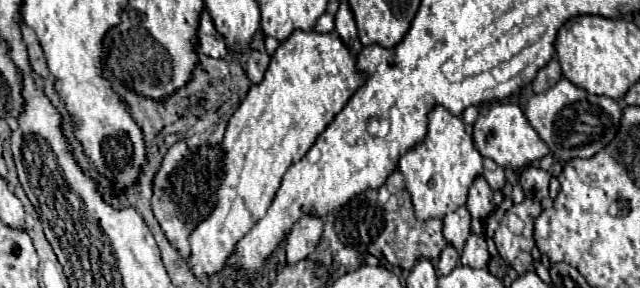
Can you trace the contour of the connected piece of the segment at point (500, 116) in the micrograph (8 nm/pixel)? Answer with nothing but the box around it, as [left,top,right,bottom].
[473,101,551,169]

